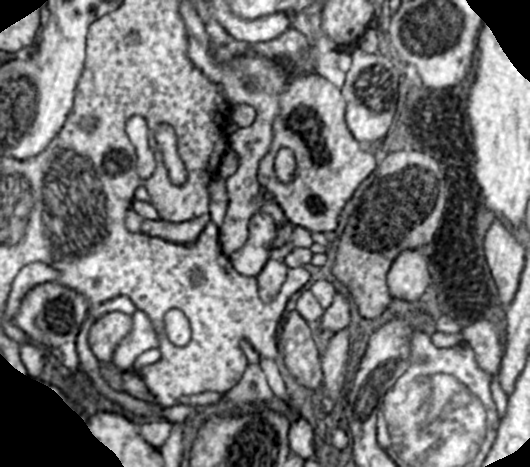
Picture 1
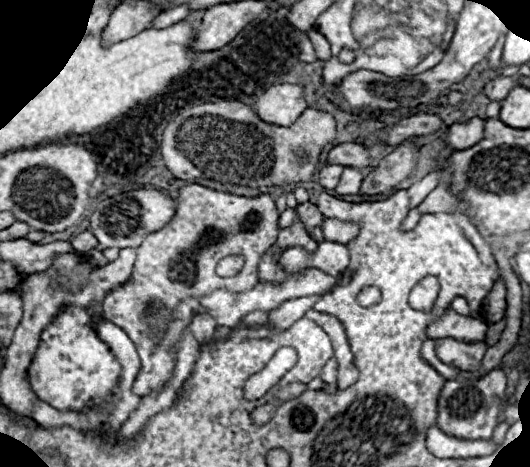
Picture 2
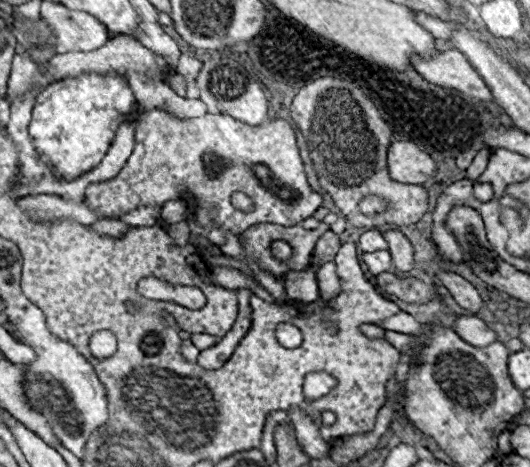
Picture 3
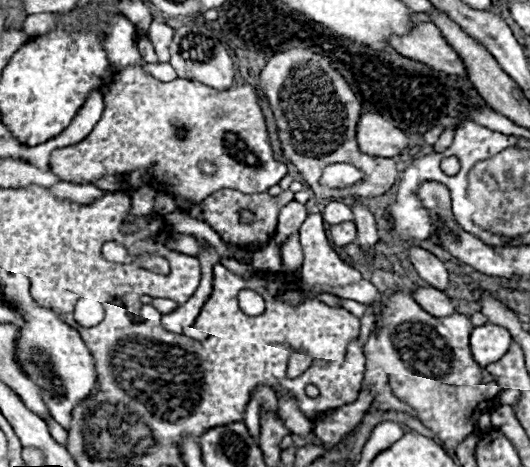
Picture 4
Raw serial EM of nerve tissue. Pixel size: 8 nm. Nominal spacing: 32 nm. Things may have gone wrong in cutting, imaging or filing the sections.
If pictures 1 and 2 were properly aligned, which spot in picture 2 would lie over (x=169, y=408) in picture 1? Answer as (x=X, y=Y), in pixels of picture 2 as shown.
(x=500, y=264)

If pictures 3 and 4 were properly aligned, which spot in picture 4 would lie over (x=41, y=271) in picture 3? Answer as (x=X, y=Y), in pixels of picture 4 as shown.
(x=6, y=232)

